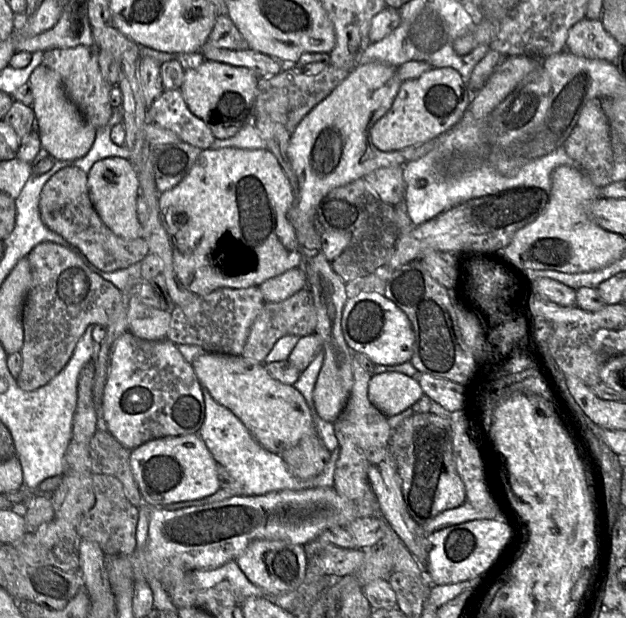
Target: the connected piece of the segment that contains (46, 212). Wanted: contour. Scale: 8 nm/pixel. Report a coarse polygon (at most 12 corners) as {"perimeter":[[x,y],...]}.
{"perimeter":[[60,169],[44,184],[39,212],[50,230],[104,272],[149,253],[103,223],[87,174]]}

